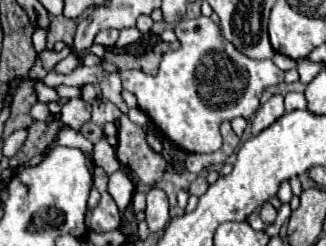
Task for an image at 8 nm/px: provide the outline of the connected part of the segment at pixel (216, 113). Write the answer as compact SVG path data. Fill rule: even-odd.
M199 16L199 18L191 18L191 20L181 20L177 24L177 38L179 40L185 40L181 42L181 48L175 50L175 52L167 52L163 56L163 62L161 62L161 68L155 76L147 76L139 70L115 70L115 66L111 66L109 62L101 62L93 68L87 68L87 66L81 66L77 70L73 70L71 74L67 76L59 76L59 74L53 74L49 72L43 82L47 86L59 86L59 84L67 84L67 86L85 86L85 84L93 84L93 82L99 82L101 74L109 74L109 72L117 72L123 80L123 88L133 92L137 96L137 104L141 110L145 110L151 120L161 128L161 132L171 138L175 144L179 144L183 150L187 152L201 152L201 154L209 154L209 152L215 152L221 148L223 140L221 140L221 134L219 134L219 124L221 120L233 120L235 116L243 116L243 118L251 118L255 114L255 110L259 108L259 98L261 98L261 92L267 88L267 86L273 86L273 84L279 84L283 82L283 72L271 62L271 60L253 60L253 58L247 58L245 54L241 54L237 48L229 46L227 40L223 38L221 34L221 28L207 16Z

